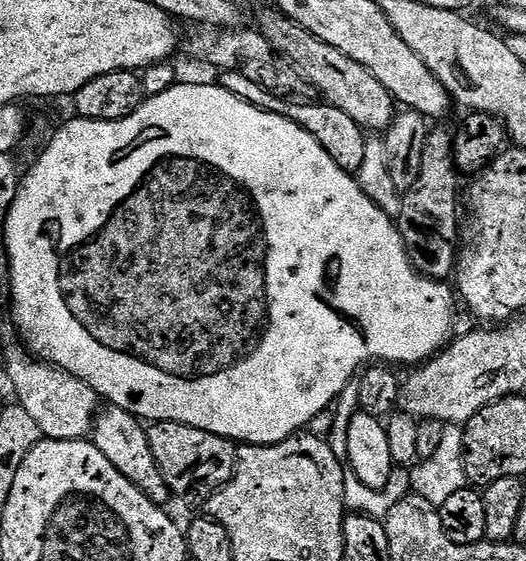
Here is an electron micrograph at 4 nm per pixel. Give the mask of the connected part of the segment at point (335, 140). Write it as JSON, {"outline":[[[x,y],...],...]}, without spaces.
{"outline":[[[236,71],[222,73],[220,84],[223,89],[236,95],[240,100],[248,102],[249,105],[280,115],[284,119],[296,123],[301,129],[308,130],[316,139],[316,143],[320,143],[320,147],[324,147],[324,151],[328,151],[328,155],[332,155],[334,162],[346,173],[357,174],[360,163],[364,163],[367,134],[358,126],[356,119],[344,115],[344,111],[340,111],[340,107],[328,105],[321,99],[291,99],[272,95],[272,91],[264,91],[264,87],[260,87],[260,83],[252,83],[252,79],[247,79],[246,76],[240,75]]]}

